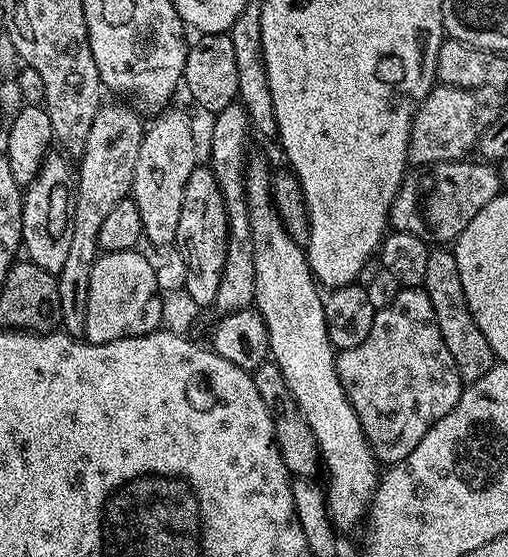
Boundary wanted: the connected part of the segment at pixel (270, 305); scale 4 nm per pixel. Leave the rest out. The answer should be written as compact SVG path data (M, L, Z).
M254 154L245 164L245 196L251 221L251 241L255 245L255 297L253 303L260 322L265 325L265 337L269 344L272 362L279 365L279 373L283 373L283 381L295 397L307 425L311 425L311 433L315 433L317 448L321 451L323 471L329 474L329 487L324 488L325 501L329 504L329 516L338 532L353 531L362 526L377 492L379 482L379 460L373 456L371 445L366 441L363 425L339 381L337 372L337 356L333 343L327 333L325 320L325 300L319 290L319 284L309 268L309 256L302 244L296 243L283 229L283 221L279 221L279 213L273 204L273 177L271 166L263 156Z

